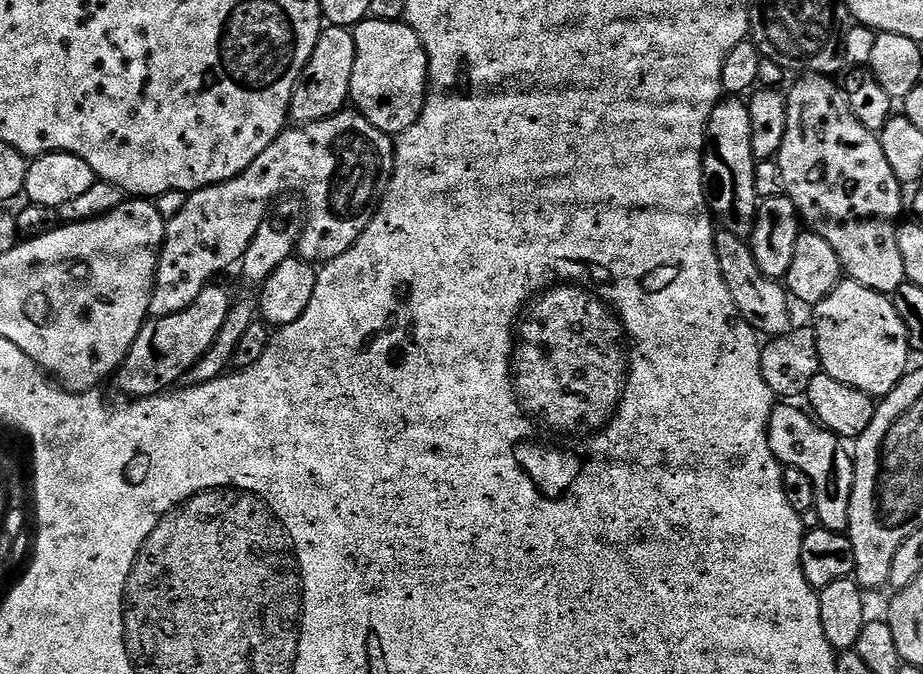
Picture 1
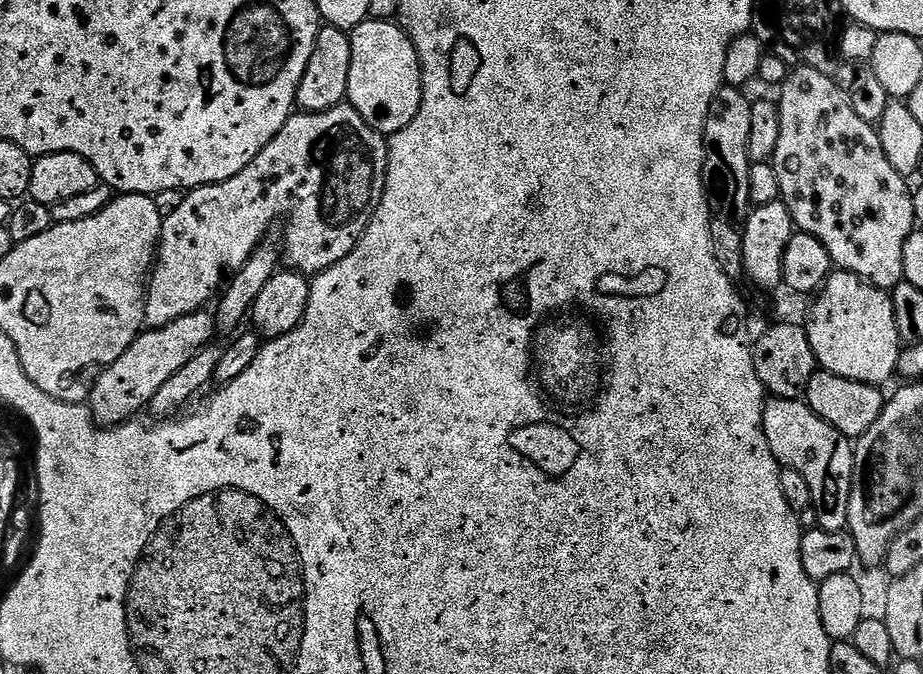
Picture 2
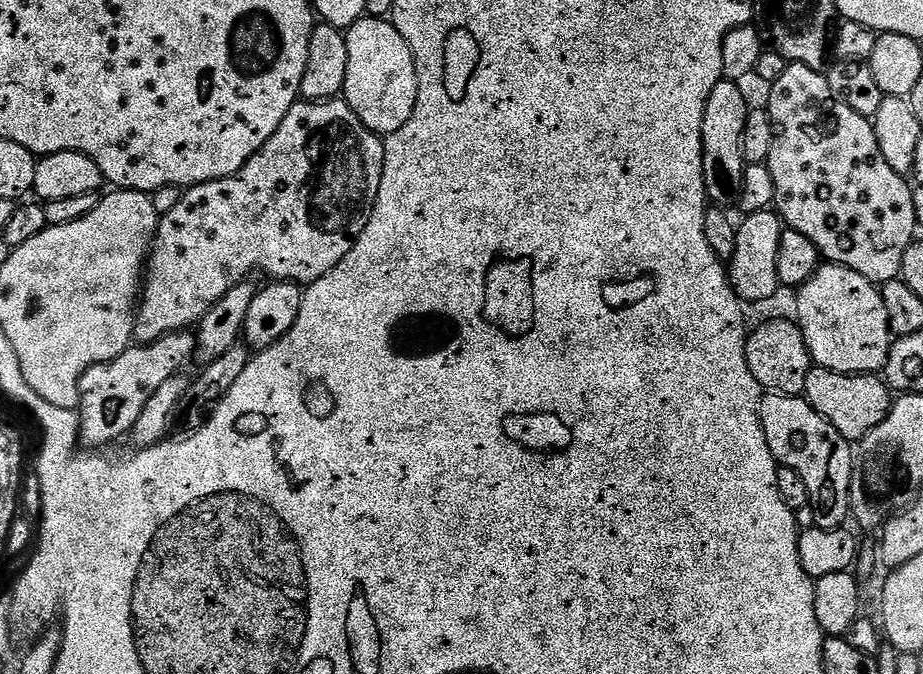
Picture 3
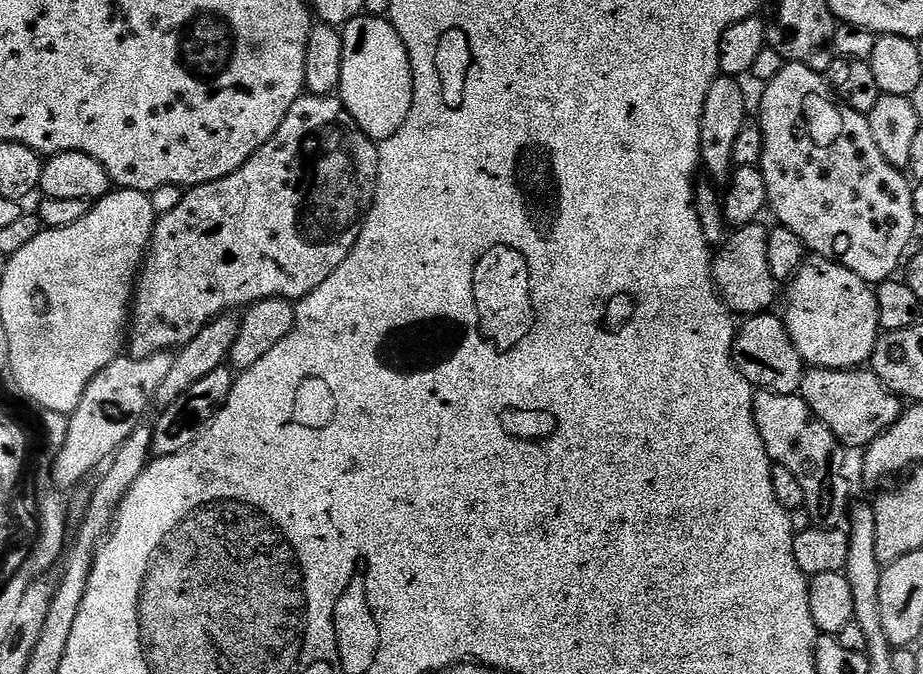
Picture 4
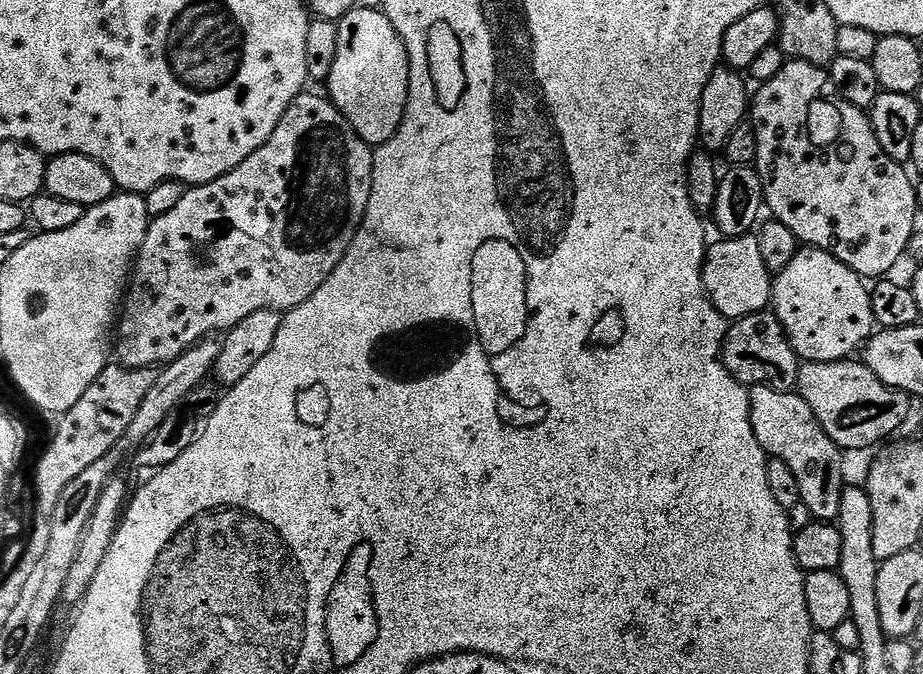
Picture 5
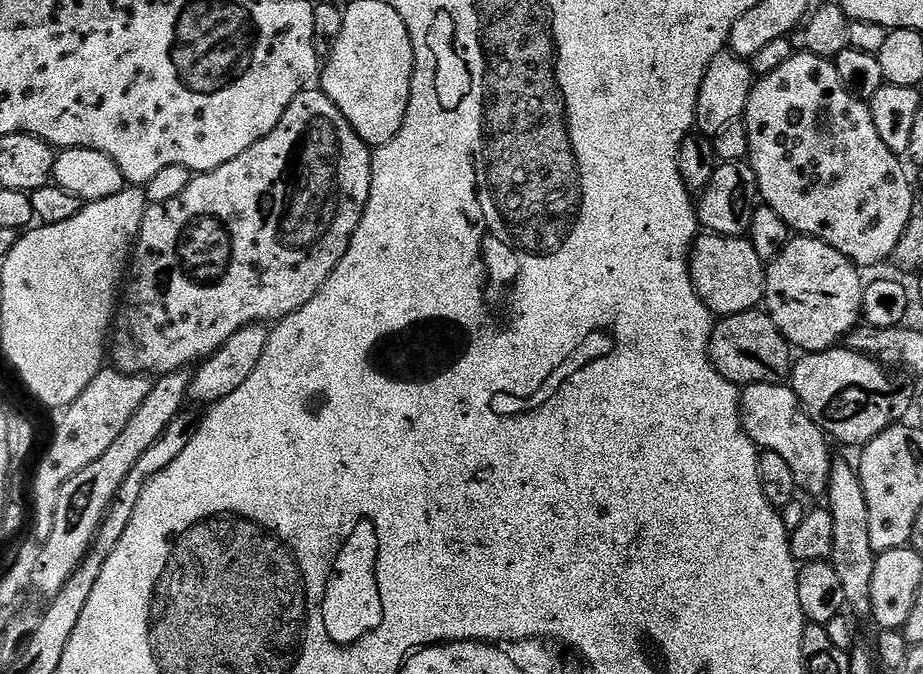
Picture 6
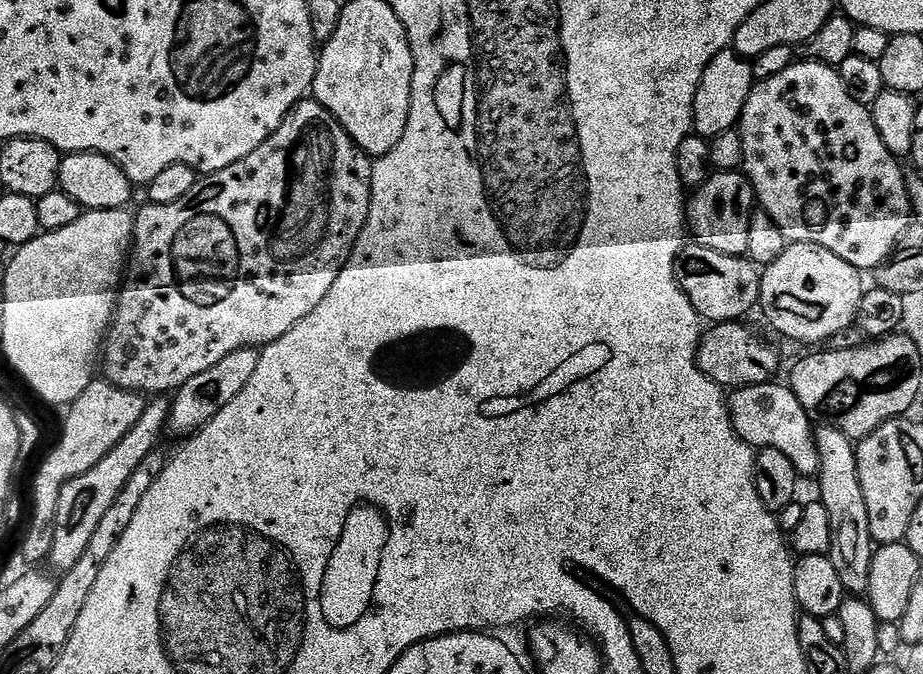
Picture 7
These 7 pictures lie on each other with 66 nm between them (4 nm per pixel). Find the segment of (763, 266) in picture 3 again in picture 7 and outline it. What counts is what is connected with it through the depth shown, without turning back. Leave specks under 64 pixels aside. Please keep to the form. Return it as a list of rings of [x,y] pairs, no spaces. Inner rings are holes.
[[[685,243],[676,255],[676,277],[701,321],[712,324],[730,324],[745,319],[744,315],[760,302],[761,269],[747,255],[732,256],[709,244]]]

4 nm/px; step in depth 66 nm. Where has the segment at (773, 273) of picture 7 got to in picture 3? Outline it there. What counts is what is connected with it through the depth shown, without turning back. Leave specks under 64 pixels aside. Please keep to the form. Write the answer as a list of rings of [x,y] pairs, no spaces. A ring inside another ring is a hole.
[[[824,262],[795,296],[794,319],[800,325],[813,365],[847,376],[876,374],[883,369],[894,337],[888,328],[886,302],[882,302],[877,285],[846,266]]]

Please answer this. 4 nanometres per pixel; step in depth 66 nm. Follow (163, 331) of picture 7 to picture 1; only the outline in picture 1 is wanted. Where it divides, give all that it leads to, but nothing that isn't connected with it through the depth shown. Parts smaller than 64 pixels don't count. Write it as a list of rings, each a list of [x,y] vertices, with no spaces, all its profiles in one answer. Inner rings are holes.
[[[345,110],[334,114],[330,118],[322,118],[318,122],[285,127],[277,140],[266,150],[262,150],[262,154],[258,154],[258,158],[254,158],[254,162],[250,162],[250,166],[246,166],[246,170],[242,174],[238,174],[221,184],[215,184],[209,188],[199,188],[197,192],[191,193],[186,206],[182,206],[182,210],[178,210],[176,217],[167,221],[164,230],[164,244],[160,247],[160,261],[156,267],[156,285],[150,298],[149,317],[169,316],[170,314],[178,314],[178,310],[186,310],[186,306],[190,306],[194,302],[194,298],[198,298],[198,294],[202,294],[202,290],[217,279],[216,275],[219,272],[226,271],[231,264],[232,267],[239,265],[240,259],[246,254],[246,250],[254,238],[254,234],[258,234],[258,226],[262,226],[262,218],[268,213],[269,208],[276,203],[278,194],[295,194],[304,201],[306,219],[304,221],[304,233],[300,235],[300,243],[298,245],[299,259],[309,261],[316,266],[323,266],[329,260],[346,254],[346,250],[350,250],[350,246],[354,246],[354,242],[358,242],[358,238],[364,233],[366,226],[370,226],[370,222],[376,213],[376,207],[384,197],[384,192],[388,188],[388,183],[392,177],[395,157],[393,137],[389,136],[387,132],[378,130],[365,116],[361,116],[355,110]]]

